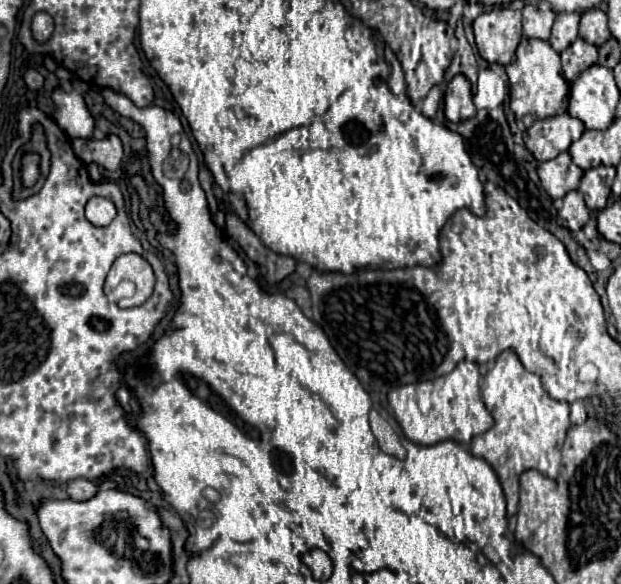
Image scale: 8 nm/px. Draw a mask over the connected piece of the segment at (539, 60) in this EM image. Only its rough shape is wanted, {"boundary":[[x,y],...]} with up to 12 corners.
{"boundary":[[522,39],[506,65],[510,109],[524,127],[562,115],[560,55]]}

